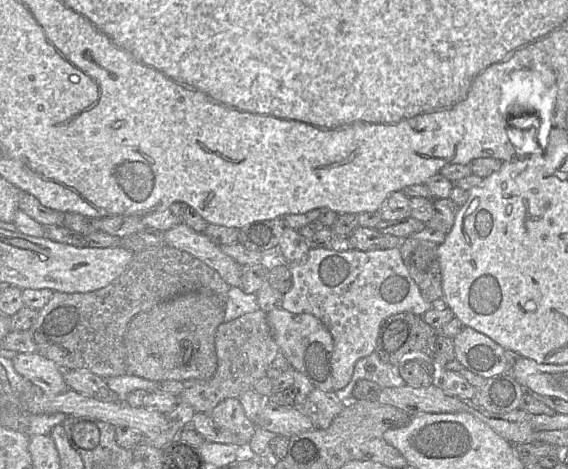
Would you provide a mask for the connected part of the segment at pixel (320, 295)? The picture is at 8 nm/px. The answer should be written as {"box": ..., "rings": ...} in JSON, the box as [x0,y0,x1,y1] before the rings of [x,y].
{"box":[282,247,434,392],"rings":[[[399,247],[369,251],[310,248],[301,261],[287,265],[292,276],[292,287],[283,294],[282,308],[294,314],[311,314],[320,319],[330,331],[334,342],[331,360],[334,392],[342,390],[350,382],[359,359],[375,352],[382,320],[401,312],[422,316],[434,306],[422,296],[418,285],[410,276]]]}

